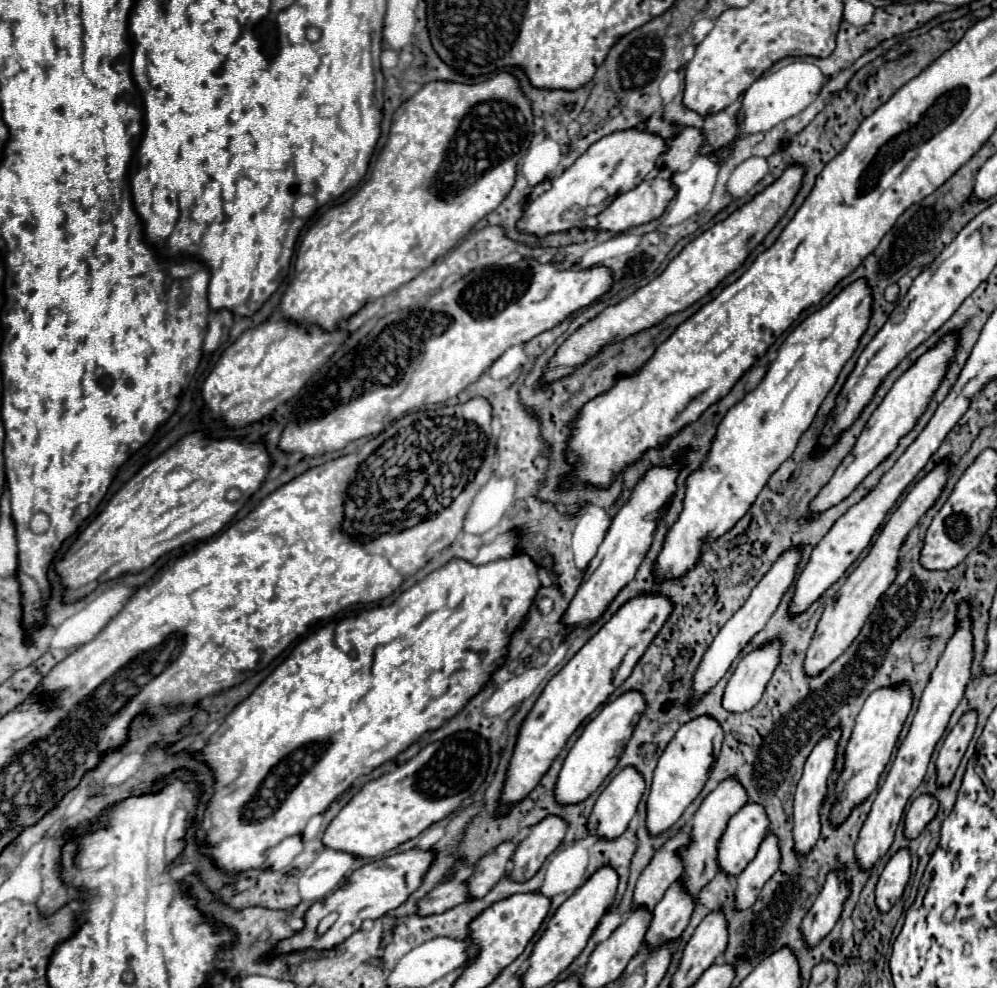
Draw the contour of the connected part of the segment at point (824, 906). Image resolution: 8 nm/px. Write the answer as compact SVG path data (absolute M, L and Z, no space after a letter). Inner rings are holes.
M832 870L828 874L822 892L818 894L814 906L802 920L802 934L808 946L816 946L838 922L844 902L850 894L850 882L840 880L840 872Z

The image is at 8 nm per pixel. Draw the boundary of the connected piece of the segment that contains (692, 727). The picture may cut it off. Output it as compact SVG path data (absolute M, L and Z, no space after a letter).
M702 714L700 718L692 718L686 722L676 736L670 740L666 750L662 752L658 766L654 770L654 780L648 794L648 832L662 834L666 832L682 812L692 804L692 800L704 788L712 762L716 762L720 754L720 746L724 742L724 730L716 722L716 718L708 718Z

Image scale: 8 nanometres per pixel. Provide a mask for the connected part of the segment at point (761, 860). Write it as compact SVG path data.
M768 834L760 844L756 858L736 878L736 908L750 908L762 886L776 874L780 866L780 842L776 834Z

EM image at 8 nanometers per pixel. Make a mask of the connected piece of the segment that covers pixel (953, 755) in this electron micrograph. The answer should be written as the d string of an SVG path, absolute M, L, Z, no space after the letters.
M968 710L958 724L950 730L948 738L942 744L942 750L938 754L936 760L936 768L938 768L938 782L940 784L950 784L950 780L954 778L954 772L974 736L976 730L976 722L978 722L978 712L976 710Z

